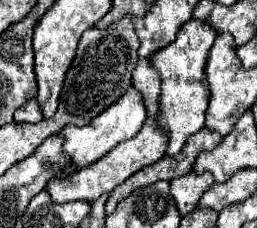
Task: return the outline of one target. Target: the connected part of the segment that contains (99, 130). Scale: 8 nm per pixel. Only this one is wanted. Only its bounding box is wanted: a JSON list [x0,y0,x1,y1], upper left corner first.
[58,89,146,171]

